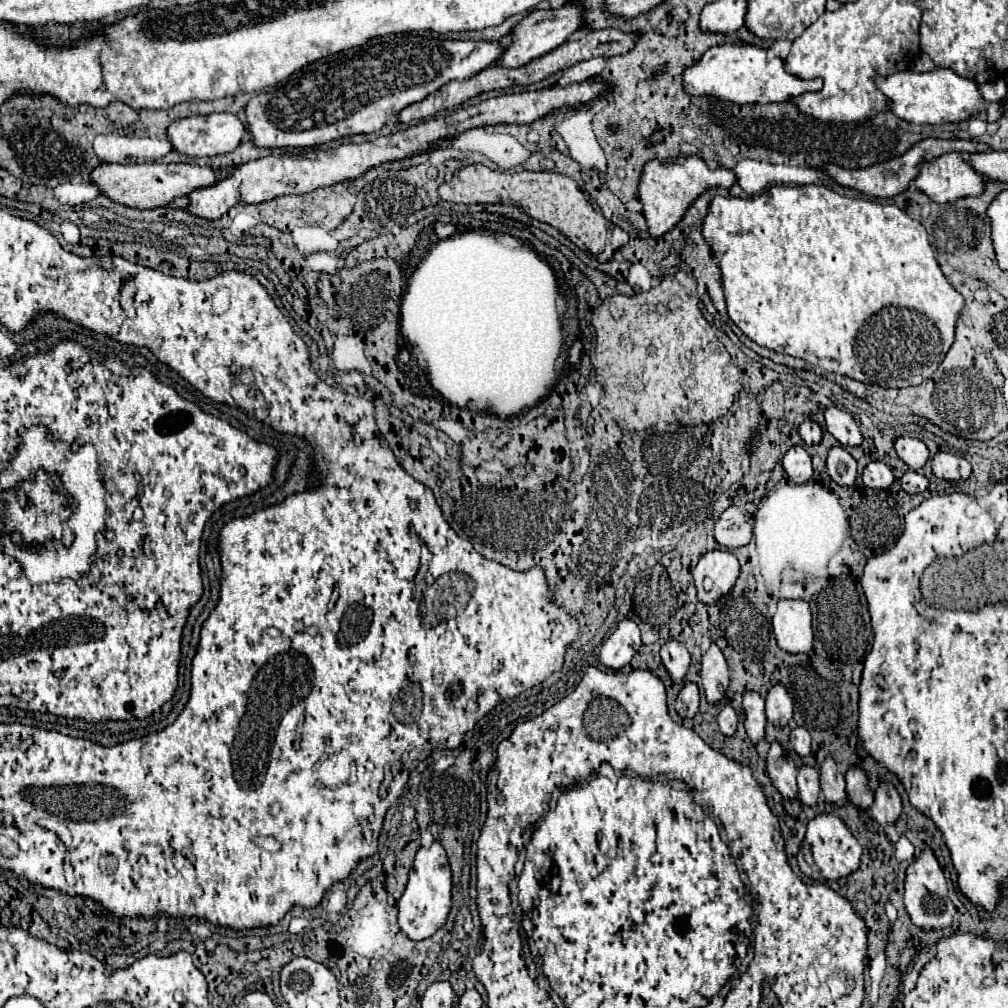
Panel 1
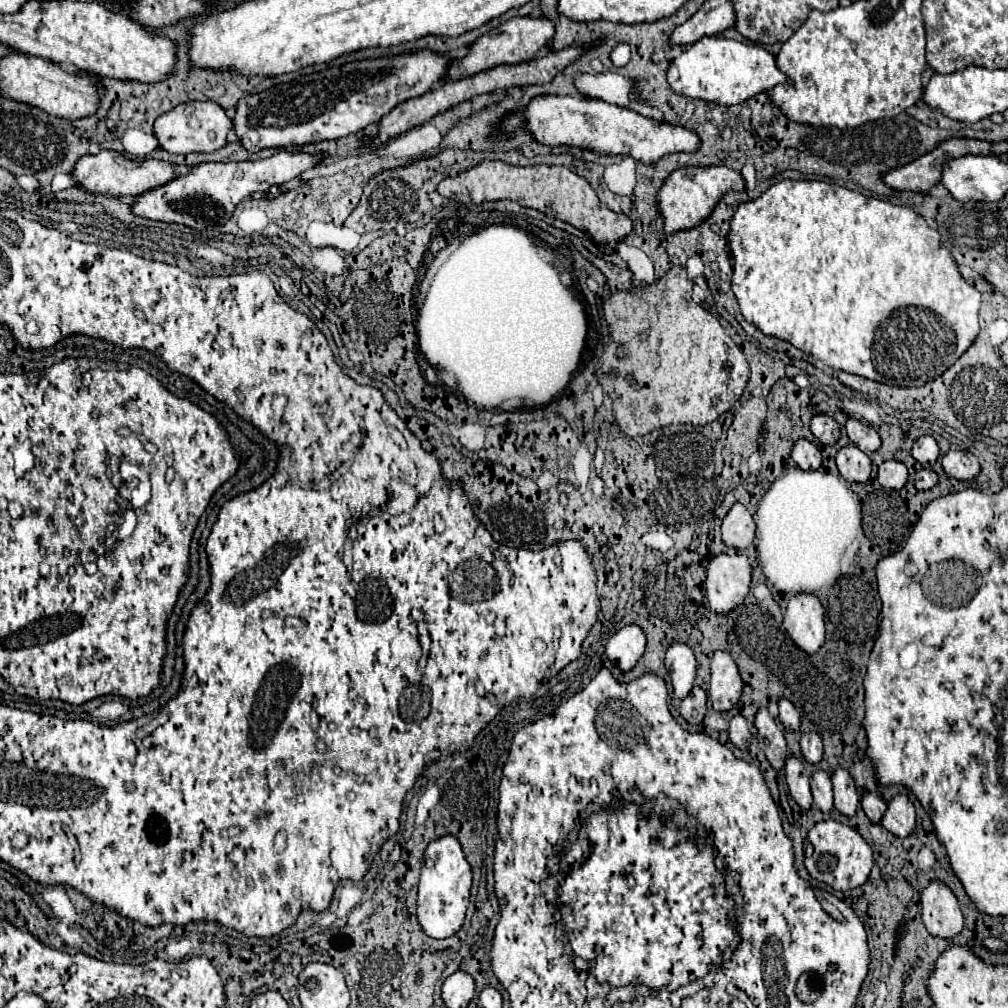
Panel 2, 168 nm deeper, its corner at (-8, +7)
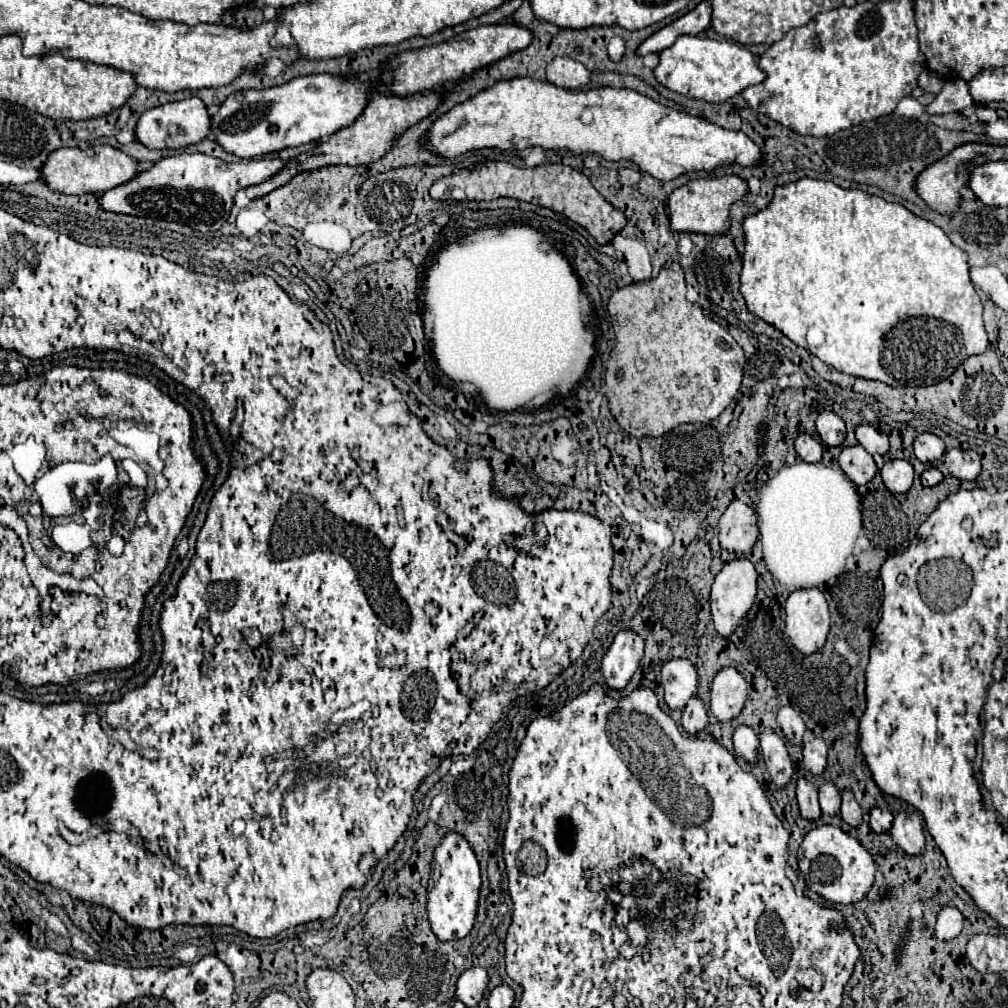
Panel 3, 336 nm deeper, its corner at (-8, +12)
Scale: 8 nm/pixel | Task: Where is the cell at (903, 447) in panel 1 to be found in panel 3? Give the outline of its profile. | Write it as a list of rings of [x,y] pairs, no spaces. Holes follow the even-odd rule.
[[[929,432],[917,436],[913,446],[915,446],[915,456],[917,456],[923,464],[939,460],[939,458],[943,456],[943,452],[945,452],[945,442],[943,442],[939,436],[929,434]]]

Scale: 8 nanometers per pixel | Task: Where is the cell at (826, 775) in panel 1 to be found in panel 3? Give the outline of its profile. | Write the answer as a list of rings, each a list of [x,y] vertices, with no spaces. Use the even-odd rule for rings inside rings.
[[[843,790],[841,792],[841,798],[843,798],[843,804],[841,804],[841,818],[845,824],[857,828],[861,824],[861,808],[853,796],[851,790]]]

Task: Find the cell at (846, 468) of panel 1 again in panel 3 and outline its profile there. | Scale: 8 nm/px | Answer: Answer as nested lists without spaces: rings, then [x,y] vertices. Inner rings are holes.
[[[863,446],[843,448],[843,452],[839,456],[839,468],[857,486],[863,486],[863,484],[871,482],[873,476],[877,474],[875,460]]]

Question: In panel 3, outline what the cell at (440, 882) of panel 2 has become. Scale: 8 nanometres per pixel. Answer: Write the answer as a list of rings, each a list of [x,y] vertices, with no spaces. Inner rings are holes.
[[[449,832],[435,850],[433,872],[427,894],[429,922],[439,940],[447,940],[447,942],[461,940],[471,932],[477,918],[479,890],[481,890],[481,870],[473,848],[459,832]]]

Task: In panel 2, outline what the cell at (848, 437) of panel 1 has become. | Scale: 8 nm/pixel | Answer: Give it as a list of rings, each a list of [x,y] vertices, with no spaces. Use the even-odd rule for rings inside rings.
[[[849,417],[845,423],[845,429],[847,429],[849,439],[865,453],[873,453],[881,445],[881,439],[871,425],[865,425],[865,423]]]

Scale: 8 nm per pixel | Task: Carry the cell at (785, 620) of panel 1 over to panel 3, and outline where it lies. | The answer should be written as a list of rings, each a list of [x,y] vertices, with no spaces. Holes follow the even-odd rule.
[[[803,588],[785,602],[785,634],[801,654],[813,654],[825,646],[829,634],[829,604],[819,588]]]

